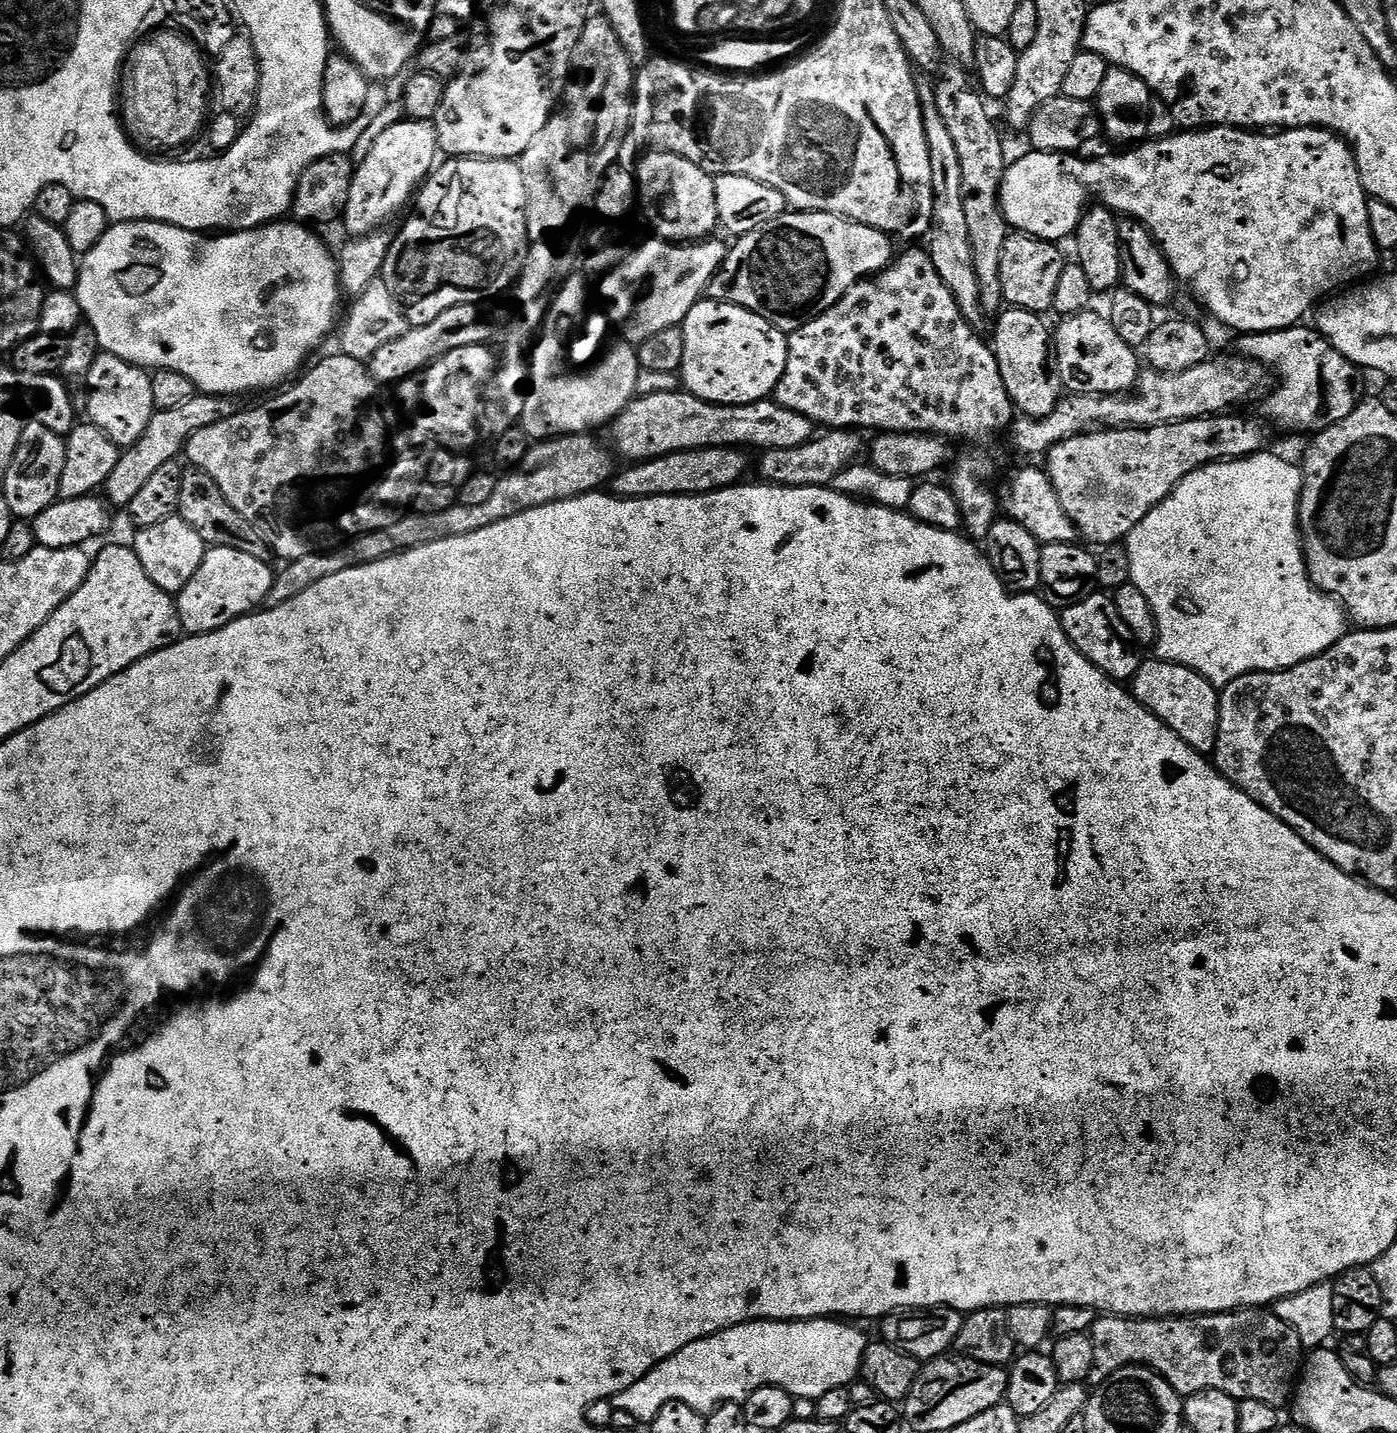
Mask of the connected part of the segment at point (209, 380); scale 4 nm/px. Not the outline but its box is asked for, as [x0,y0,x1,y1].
[74,220,342,398]

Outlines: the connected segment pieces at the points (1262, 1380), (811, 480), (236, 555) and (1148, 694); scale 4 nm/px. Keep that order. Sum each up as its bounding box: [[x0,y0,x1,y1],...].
[[1088,1308,1302,1410],[759,430,866,488],[175,547,274,636],[1130,658,1220,754]]

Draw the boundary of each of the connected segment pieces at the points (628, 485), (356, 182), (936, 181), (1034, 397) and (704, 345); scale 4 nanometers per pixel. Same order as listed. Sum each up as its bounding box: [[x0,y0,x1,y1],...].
[[614,448,748,500],[342,119,438,237],[916,82,986,330],[990,307,1066,420],[683,298,788,404]]

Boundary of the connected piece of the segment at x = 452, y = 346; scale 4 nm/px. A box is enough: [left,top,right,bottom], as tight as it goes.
[366,304,496,386]

